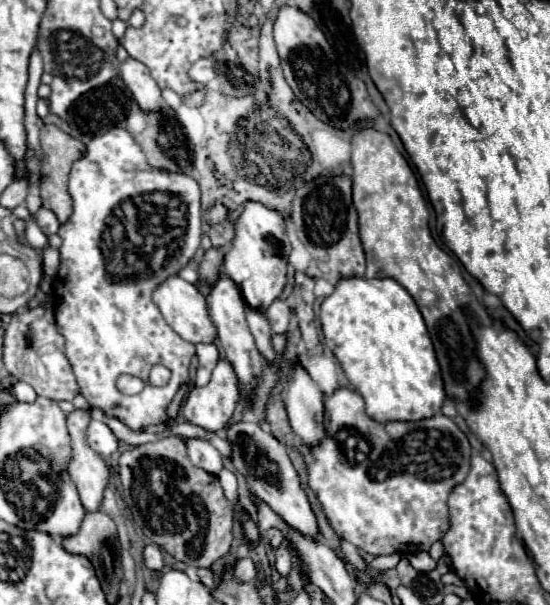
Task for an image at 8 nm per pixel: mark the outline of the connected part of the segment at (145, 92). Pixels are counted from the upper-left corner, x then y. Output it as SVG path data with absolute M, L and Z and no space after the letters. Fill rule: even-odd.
M128 57L122 65L120 65L120 77L124 81L124 85L132 91L134 99L138 101L138 105L144 111L160 111L162 109L162 95L160 95L160 87L156 85L156 81L152 79L150 71L146 69L146 65L142 65L138 59Z

